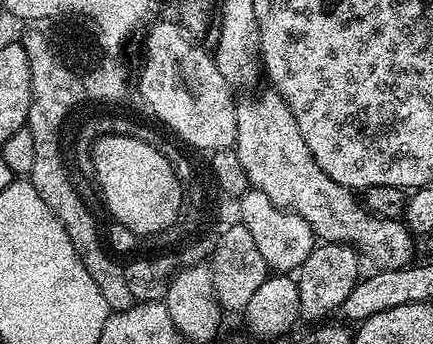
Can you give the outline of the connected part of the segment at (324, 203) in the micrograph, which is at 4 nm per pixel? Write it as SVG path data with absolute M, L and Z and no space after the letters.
M265 88L262 94L252 94L237 102L235 140L231 143L239 156L239 164L243 164L243 172L247 172L250 187L263 192L271 204L289 210L295 216L303 216L321 242L342 242L352 246L382 270L410 265L414 261L415 238L404 221L375 216L365 209L354 191L343 184L335 184L335 180L319 168L303 140L303 132L299 132L299 124L295 124L295 116L291 116L291 108L276 90Z

